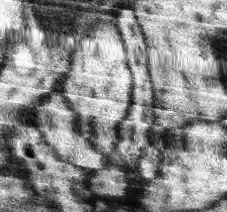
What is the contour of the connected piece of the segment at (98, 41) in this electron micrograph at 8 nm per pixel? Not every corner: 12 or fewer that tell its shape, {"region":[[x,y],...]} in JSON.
{"region":[[101,21],[61,91],[81,133],[118,150],[135,85],[118,24]]}

